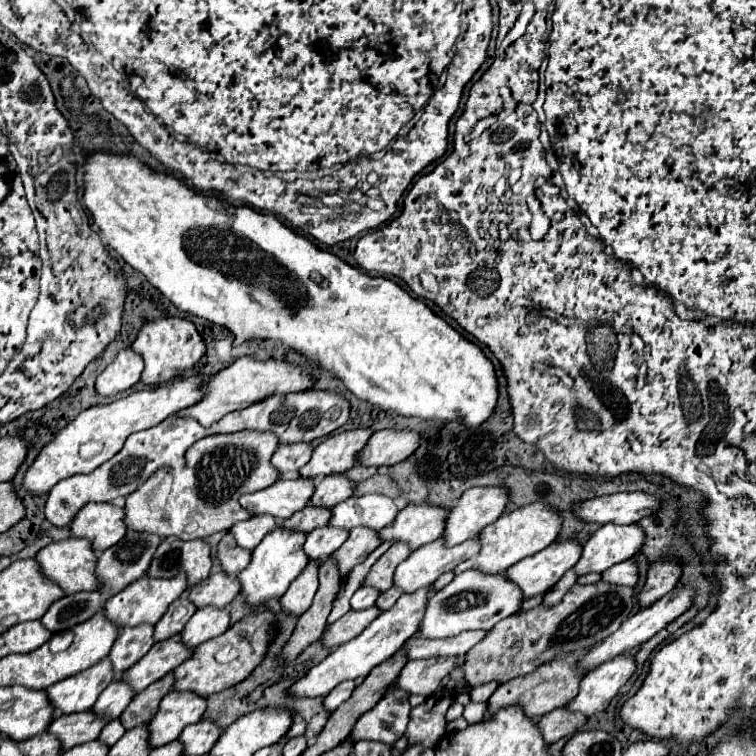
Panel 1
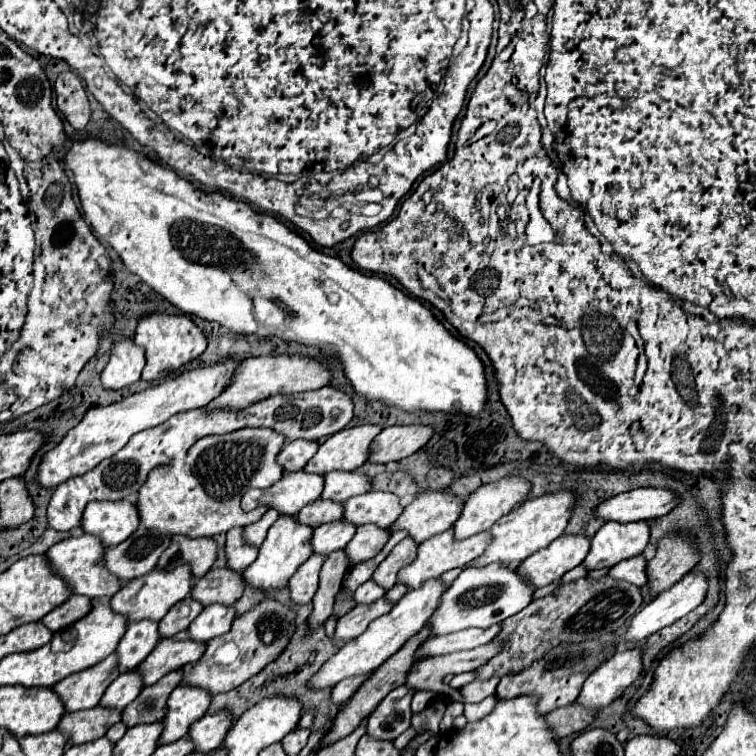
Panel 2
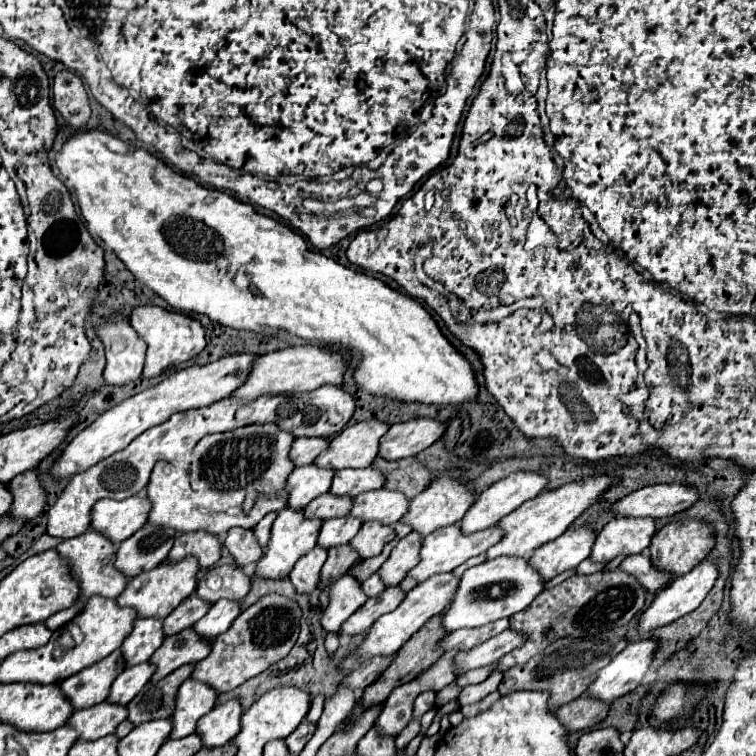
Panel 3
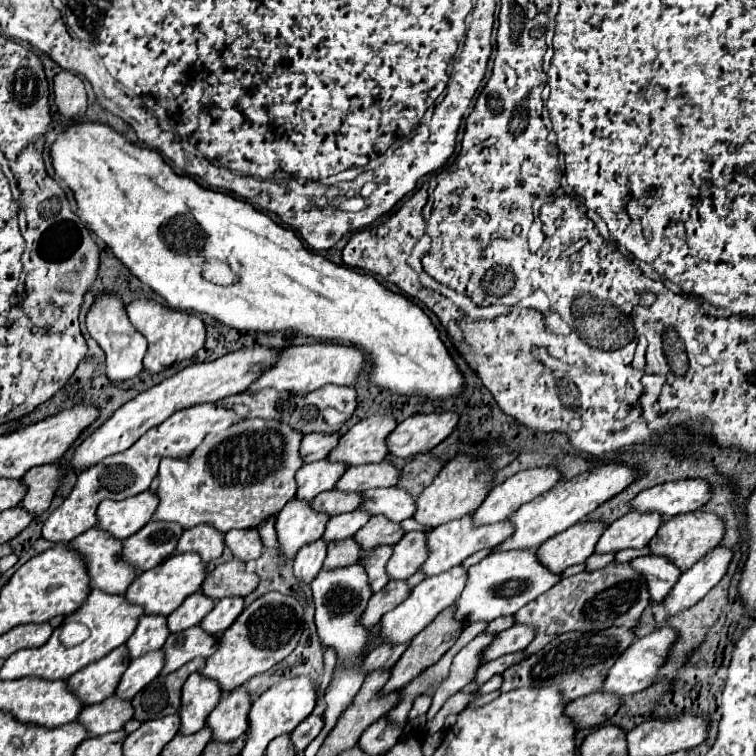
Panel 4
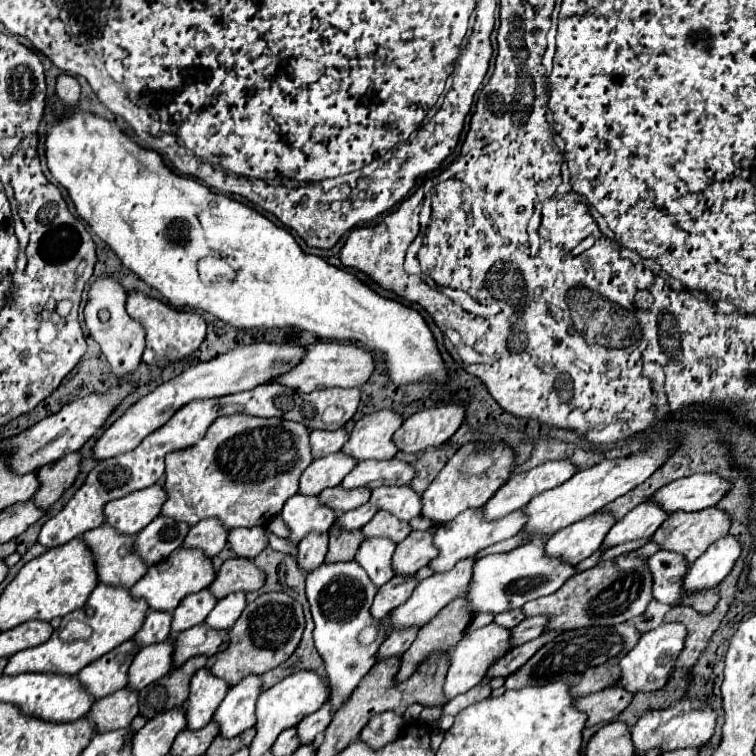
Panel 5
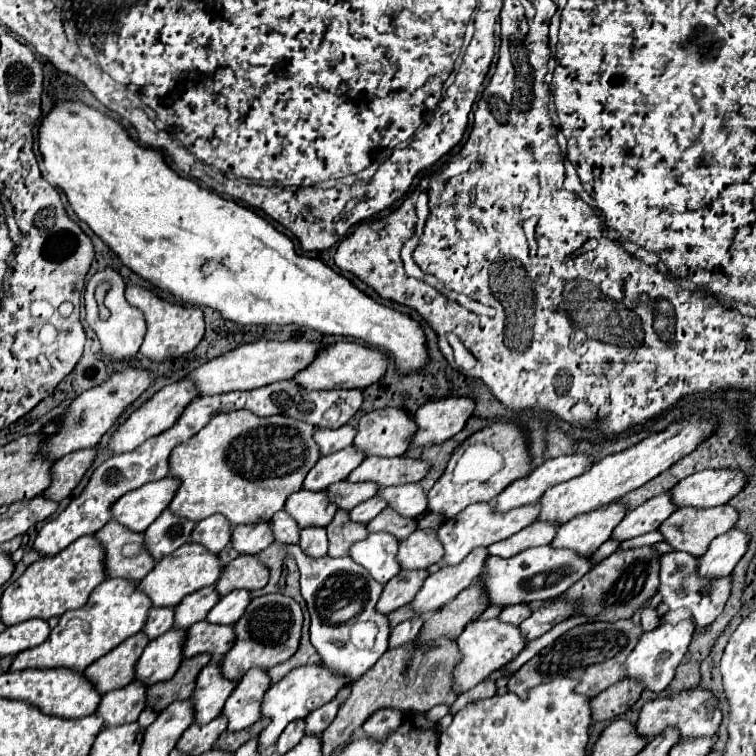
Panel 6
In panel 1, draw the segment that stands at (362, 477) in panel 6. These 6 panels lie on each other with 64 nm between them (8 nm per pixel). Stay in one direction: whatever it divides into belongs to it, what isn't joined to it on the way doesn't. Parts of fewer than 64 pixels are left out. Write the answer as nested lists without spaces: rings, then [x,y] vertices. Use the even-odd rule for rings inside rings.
[[[330,474],[318,484],[310,504],[314,504],[314,506],[330,506],[332,508],[338,502],[344,502],[346,498],[350,498],[354,488],[356,488],[356,482],[348,480],[344,474]]]

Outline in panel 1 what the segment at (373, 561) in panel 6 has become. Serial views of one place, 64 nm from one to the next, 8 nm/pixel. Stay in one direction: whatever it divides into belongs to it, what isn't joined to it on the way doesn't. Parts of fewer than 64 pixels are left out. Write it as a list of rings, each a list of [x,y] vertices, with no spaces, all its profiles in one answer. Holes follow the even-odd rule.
[[[360,586],[356,590],[356,594],[352,596],[350,604],[352,604],[352,610],[364,610],[364,608],[370,608],[374,606],[376,598],[380,596],[378,588],[372,588],[372,586]]]

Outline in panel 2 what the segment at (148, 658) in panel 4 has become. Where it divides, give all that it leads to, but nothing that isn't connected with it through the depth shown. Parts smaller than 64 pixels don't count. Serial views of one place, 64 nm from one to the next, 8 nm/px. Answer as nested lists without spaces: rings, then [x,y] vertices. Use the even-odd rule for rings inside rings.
[[[138,670],[124,672],[108,686],[108,690],[104,692],[104,696],[100,700],[100,706],[124,710],[124,706],[130,704],[140,694],[142,688],[144,688],[144,682],[142,682],[142,676],[138,674]]]

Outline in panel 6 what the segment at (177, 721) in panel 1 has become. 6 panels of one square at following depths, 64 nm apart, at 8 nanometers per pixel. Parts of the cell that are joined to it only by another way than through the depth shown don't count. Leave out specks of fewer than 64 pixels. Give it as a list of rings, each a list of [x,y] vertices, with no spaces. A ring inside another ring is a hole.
[[[222,660],[210,662],[198,674],[196,690],[194,690],[194,708],[196,708],[196,722],[208,724],[216,716],[220,716],[222,706],[226,704],[228,696],[234,690],[234,682],[222,678]]]

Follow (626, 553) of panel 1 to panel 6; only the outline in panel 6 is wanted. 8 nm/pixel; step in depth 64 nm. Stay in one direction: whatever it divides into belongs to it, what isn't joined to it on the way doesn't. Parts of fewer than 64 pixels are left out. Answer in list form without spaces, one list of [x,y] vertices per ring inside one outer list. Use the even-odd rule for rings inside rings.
[[[662,492],[662,494],[646,500],[642,506],[630,510],[624,516],[624,520],[614,528],[612,538],[614,540],[628,540],[628,538],[658,530],[658,526],[676,510],[678,508],[670,502],[670,492]]]

